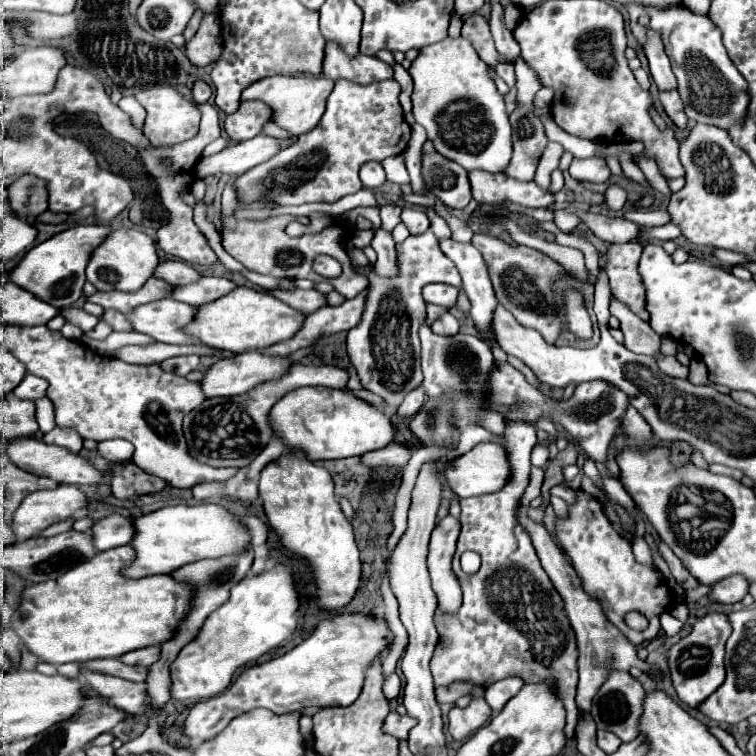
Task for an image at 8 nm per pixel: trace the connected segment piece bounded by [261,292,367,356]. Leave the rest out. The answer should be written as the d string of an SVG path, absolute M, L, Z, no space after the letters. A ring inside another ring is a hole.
M361 292L357 298L345 300L339 306L323 306L323 308L315 310L313 314L307 316L303 328L291 340L279 342L279 344L269 346L261 352L263 354L275 354L275 356L287 356L287 354L297 352L299 348L313 346L321 336L351 330L361 320L365 296L367 296L367 292Z

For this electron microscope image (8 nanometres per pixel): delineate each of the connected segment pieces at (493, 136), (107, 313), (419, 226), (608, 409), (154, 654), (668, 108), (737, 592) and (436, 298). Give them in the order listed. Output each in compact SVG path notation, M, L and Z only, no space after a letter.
M445 38L445 40L441 40L441 42L429 44L427 48L421 48L421 54L419 54L417 60L411 64L409 74L411 74L413 80L415 80L415 90L413 90L413 96L411 96L411 98L413 98L413 114L415 114L415 120L427 130L427 138L435 144L437 152L443 154L443 156L447 156L449 160L455 160L455 162L461 164L465 170L475 170L475 168L479 168L479 170L487 170L487 172L505 172L505 168L507 168L507 164L509 164L509 160L511 160L511 124L509 124L509 114L507 114L507 110L505 110L503 96L497 92L493 80L491 80L489 74L487 74L487 64L477 56L475 48L473 48L465 38L455 38L455 40L453 40L453 38Z
M105 310L102 319L107 322L114 331L133 330L125 316L116 310Z
M403 208L401 220L405 222L405 226L409 228L411 234L421 234L429 228L429 218L423 212L423 208Z
M495 362L495 368L491 368L491 388L495 388L495 408L499 408L499 412L503 412L507 420L517 418L537 424L539 418L549 418L565 432L569 432L579 442L579 448L599 464L605 462L607 444L611 442L615 430L621 426L623 412L629 406L627 396L619 388L615 388L613 384L603 384L601 380L579 384L567 402L555 400L529 384L525 376L509 362Z
M149 646L149 648L139 648L133 652L127 652L121 656L125 664L141 664L141 666L151 666L155 660L159 660L159 646Z
M661 92L659 98L661 98L661 104L663 104L667 116L673 120L673 124L679 130L685 130L687 128L687 116L683 112L683 102L681 102L679 94L677 92Z
M735 574L735 576L729 576L729 578L713 584L709 598L719 604L735 604L735 602L741 602L747 592L749 592L747 578Z
M427 284L423 288L423 300L425 302L447 306L447 308L455 306L457 294L459 294L459 290L455 286L447 286L447 284Z

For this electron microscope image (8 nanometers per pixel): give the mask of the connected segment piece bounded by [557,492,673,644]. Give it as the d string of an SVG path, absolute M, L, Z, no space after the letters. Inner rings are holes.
M577 492L577 504L569 506L569 518L559 518L557 522L557 538L565 554L573 560L573 566L579 578L583 580L585 592L601 602L607 618L631 640L631 644L653 640L661 628L659 614L669 608L673 596L659 570L643 566L635 560L629 540L619 532L615 532L613 524L607 522L601 502L591 498L587 492ZM591 502L593 502L593 512L591 512ZM629 612L643 614L649 626L645 630L631 630L625 624L625 614Z

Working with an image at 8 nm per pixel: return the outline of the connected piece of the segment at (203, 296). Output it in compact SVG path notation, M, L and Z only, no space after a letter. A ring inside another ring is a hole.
M201 278L195 284L173 288L173 298L187 302L191 306L203 306L203 304L209 304L209 302L225 296L227 292L235 290L235 286L237 284L227 278Z

